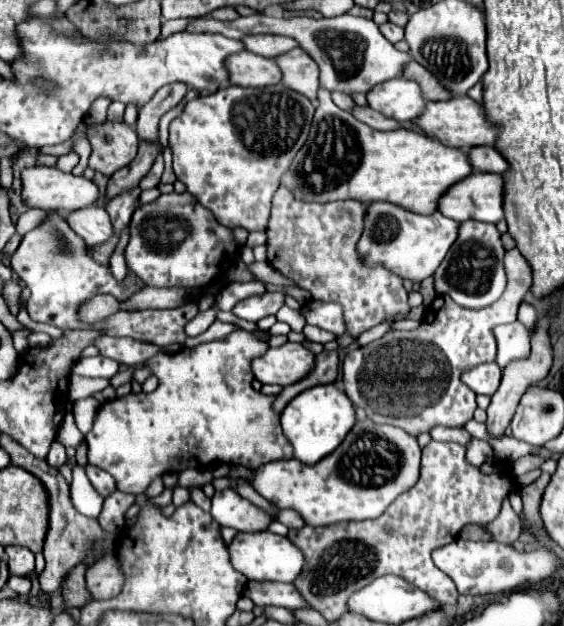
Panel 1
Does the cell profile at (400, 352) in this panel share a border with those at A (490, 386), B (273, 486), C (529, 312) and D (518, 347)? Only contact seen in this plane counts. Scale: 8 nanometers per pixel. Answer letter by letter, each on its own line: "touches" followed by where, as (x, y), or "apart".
A: touches (470, 369)
B: touches (392, 425)
C: touches (518, 308)
D: touches (495, 337)

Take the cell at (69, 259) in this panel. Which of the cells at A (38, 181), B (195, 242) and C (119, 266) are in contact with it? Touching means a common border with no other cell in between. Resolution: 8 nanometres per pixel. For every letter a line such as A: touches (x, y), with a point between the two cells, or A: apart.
A: touches (57, 212)
B: touches (137, 278)
C: touches (114, 276)

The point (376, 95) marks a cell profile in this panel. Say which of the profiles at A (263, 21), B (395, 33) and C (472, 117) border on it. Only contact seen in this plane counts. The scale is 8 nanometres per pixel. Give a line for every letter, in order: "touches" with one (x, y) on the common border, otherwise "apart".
A: touches (382, 82)
B: apart
C: touches (420, 112)

